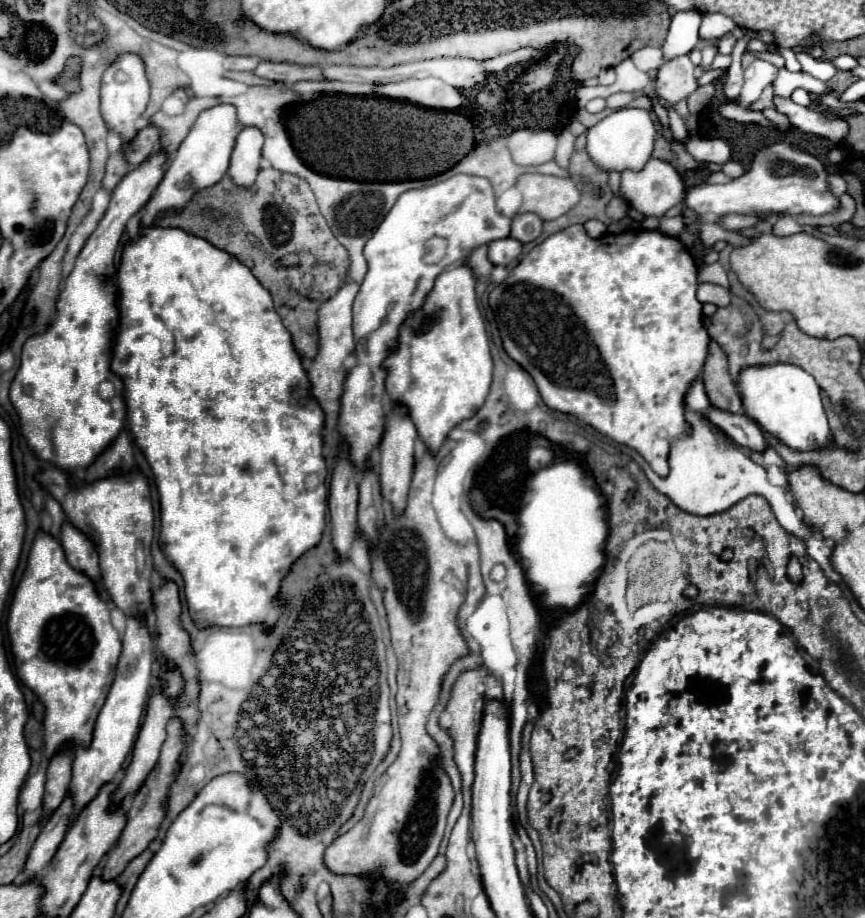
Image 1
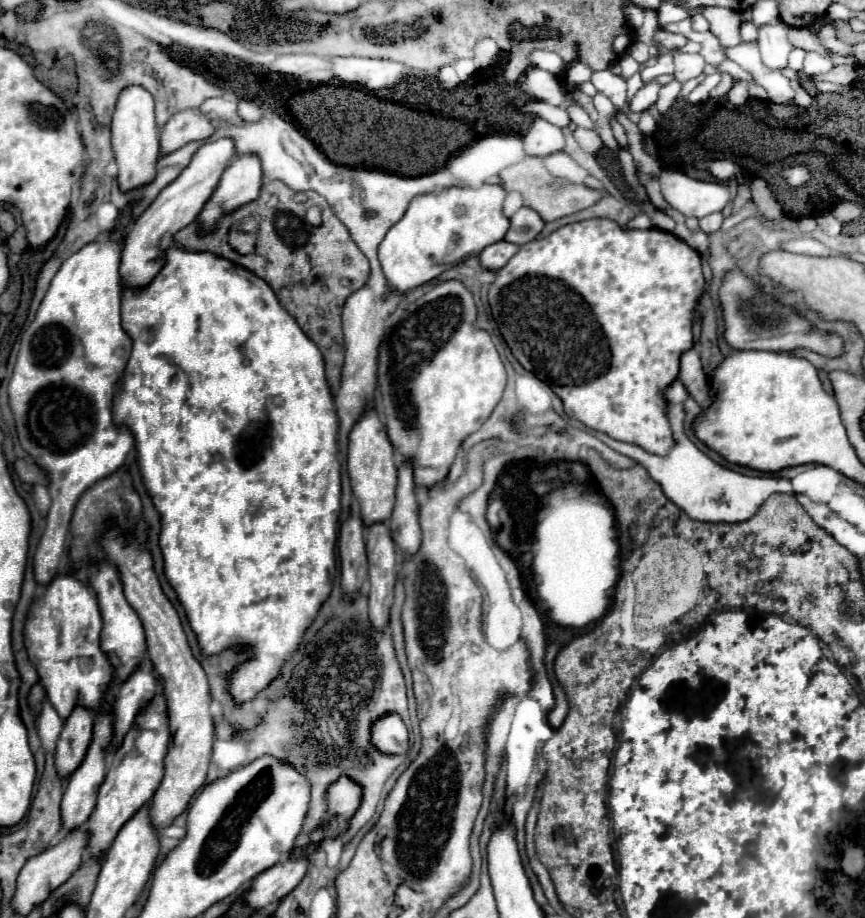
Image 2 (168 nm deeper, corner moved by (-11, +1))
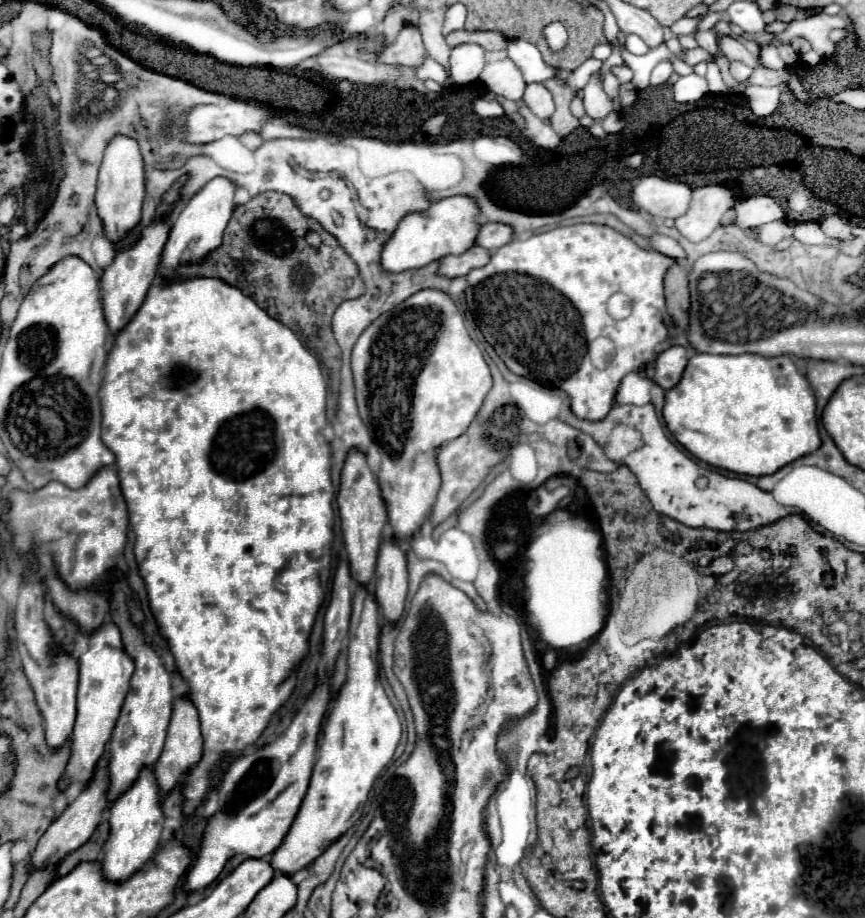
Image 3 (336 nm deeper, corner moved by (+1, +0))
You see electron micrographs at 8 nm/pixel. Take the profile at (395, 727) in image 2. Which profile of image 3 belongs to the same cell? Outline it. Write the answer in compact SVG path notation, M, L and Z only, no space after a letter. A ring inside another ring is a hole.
M357 583L349 625L347 681L341 687L339 697L333 701L333 707L325 721L309 791L285 841L271 855L269 863L275 873L287 877L295 875L303 867L311 865L319 855L327 851L333 841L337 841L355 825L355 821L361 817L373 781L393 759L393 753L401 741L399 717L379 681L379 619L381 611L375 595L369 587Z

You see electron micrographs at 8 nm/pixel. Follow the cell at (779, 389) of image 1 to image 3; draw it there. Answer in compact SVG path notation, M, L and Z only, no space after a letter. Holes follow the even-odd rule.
M693 355L681 385L667 391L663 419L691 455L743 475L771 475L821 447L815 393L789 355Z

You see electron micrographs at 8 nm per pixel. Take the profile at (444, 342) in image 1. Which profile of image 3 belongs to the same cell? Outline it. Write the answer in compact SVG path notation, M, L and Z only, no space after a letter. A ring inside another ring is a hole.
M423 289L373 321L355 343L351 369L359 415L369 427L373 441L387 453L381 455L379 485L383 499L387 501L393 535L403 539L421 529L425 517L429 515L441 485L437 451L445 441L463 435L479 413L487 393L493 387L491 369L483 359L481 349L469 337L463 315L451 297L441 289Z

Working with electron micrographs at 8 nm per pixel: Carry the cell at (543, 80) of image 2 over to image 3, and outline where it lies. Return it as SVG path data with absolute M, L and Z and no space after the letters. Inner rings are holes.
M509 57L487 63L483 67L479 79L493 93L497 93L505 99L511 99L511 101L523 99L523 93L525 93L525 87L527 87L527 83L523 79L523 73L519 71L519 67Z

